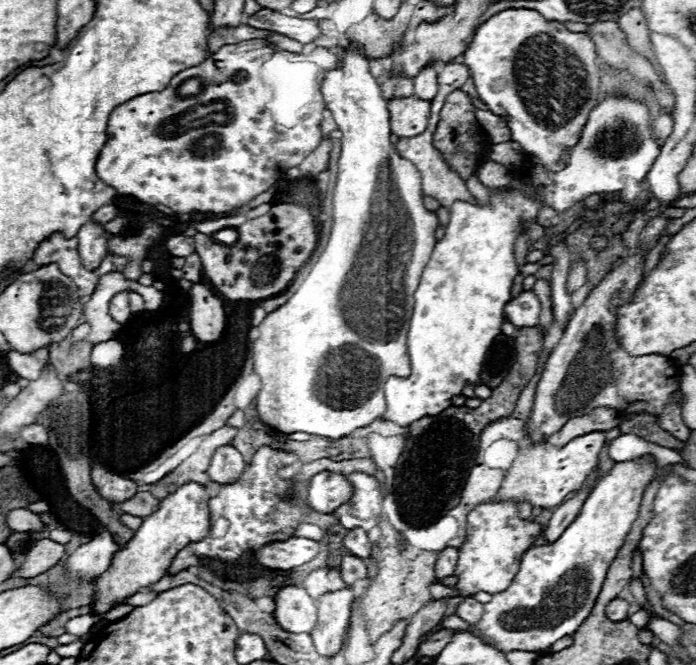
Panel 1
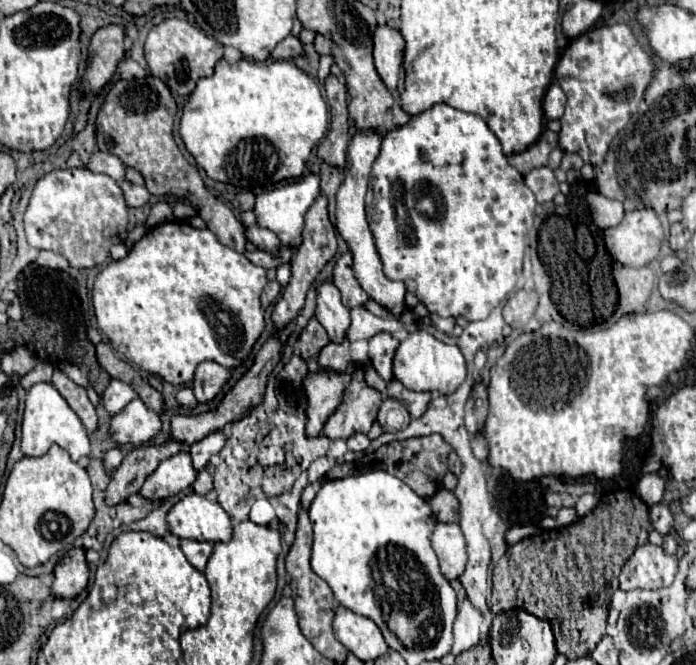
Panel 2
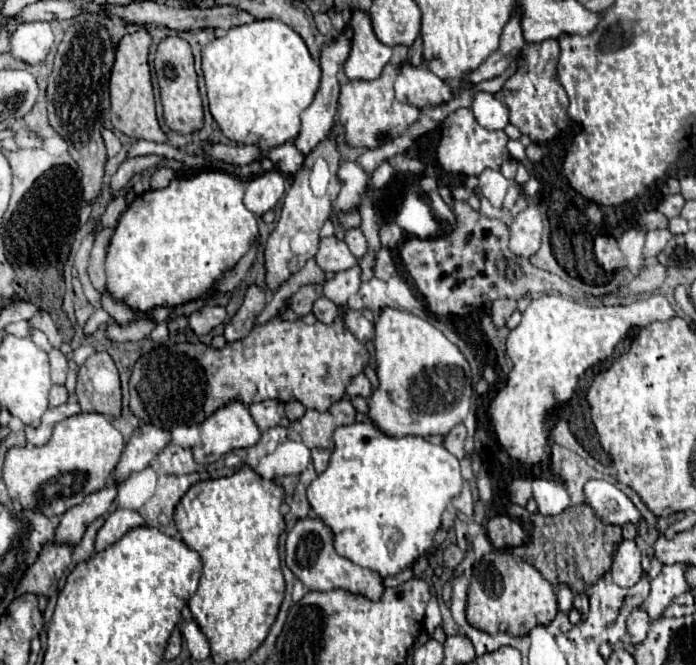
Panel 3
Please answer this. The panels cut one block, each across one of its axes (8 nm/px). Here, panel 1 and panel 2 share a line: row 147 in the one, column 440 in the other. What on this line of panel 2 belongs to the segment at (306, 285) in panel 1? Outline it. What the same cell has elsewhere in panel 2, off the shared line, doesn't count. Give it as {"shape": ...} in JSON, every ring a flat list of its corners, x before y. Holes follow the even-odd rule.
{"shape":[[426,330,412,332,404,342,400,342,394,356,394,376,408,390,416,392,454,392,466,378,466,360,458,346,444,344,436,340]]}

